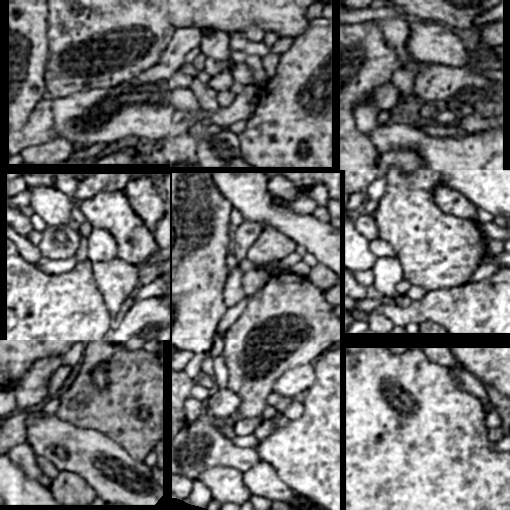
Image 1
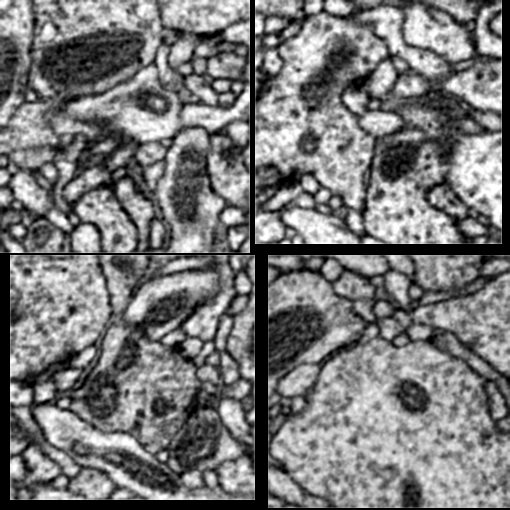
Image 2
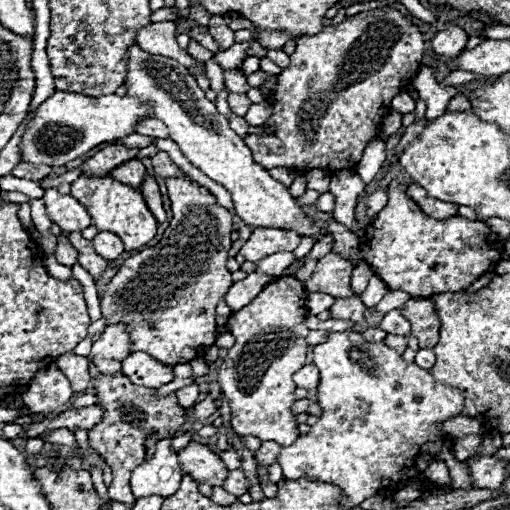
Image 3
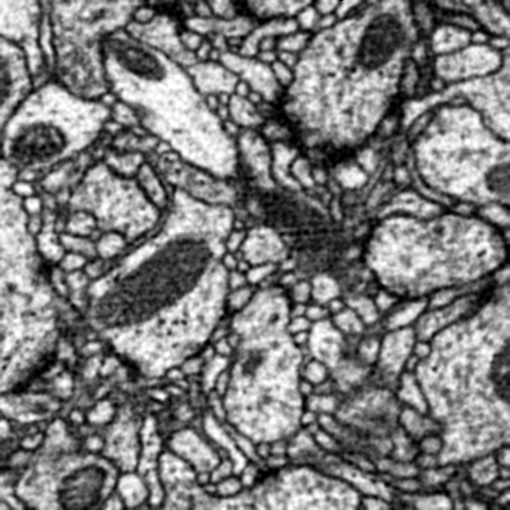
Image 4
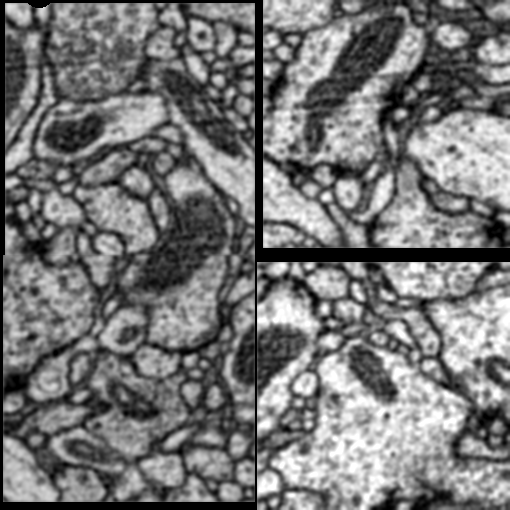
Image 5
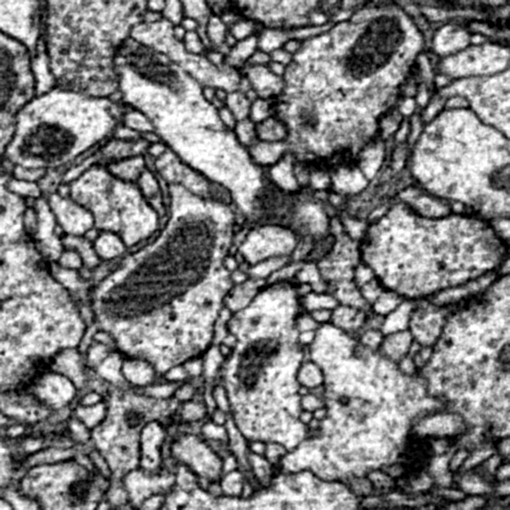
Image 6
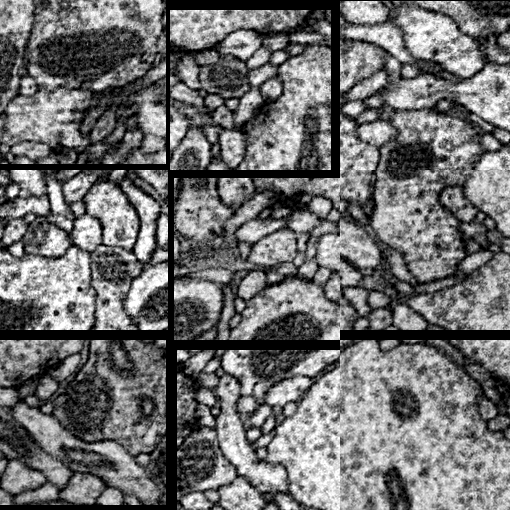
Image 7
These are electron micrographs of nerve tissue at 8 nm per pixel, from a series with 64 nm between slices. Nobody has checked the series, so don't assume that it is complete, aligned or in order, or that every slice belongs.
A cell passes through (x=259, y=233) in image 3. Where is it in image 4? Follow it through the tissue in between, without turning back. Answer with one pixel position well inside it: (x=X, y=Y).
(x=264, y=246)

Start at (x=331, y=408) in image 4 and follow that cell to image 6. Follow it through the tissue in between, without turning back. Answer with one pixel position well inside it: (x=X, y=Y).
(x=311, y=404)

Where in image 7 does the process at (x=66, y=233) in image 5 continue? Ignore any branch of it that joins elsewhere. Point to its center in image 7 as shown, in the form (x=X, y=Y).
(x=43, y=240)

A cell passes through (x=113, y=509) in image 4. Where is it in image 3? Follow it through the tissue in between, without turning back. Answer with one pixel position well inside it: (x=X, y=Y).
(x=130, y=412)

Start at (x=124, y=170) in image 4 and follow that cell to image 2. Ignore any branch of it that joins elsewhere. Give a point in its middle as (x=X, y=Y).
(x=141, y=210)

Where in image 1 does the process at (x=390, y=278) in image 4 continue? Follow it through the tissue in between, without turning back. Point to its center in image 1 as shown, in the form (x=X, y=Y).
(x=437, y=251)

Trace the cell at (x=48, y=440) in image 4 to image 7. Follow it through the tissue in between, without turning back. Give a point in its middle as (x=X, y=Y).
(x=83, y=489)

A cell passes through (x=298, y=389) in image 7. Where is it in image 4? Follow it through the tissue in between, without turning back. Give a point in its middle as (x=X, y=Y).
(x=316, y=372)

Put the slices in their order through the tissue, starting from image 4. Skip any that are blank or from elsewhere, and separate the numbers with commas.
4, 6, 3, 5, 1, 2, 7

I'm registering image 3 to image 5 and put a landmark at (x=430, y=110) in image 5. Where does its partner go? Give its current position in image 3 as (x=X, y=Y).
(x=423, y=118)

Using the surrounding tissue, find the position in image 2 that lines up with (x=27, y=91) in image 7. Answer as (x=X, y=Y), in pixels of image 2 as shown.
(x=25, y=96)

